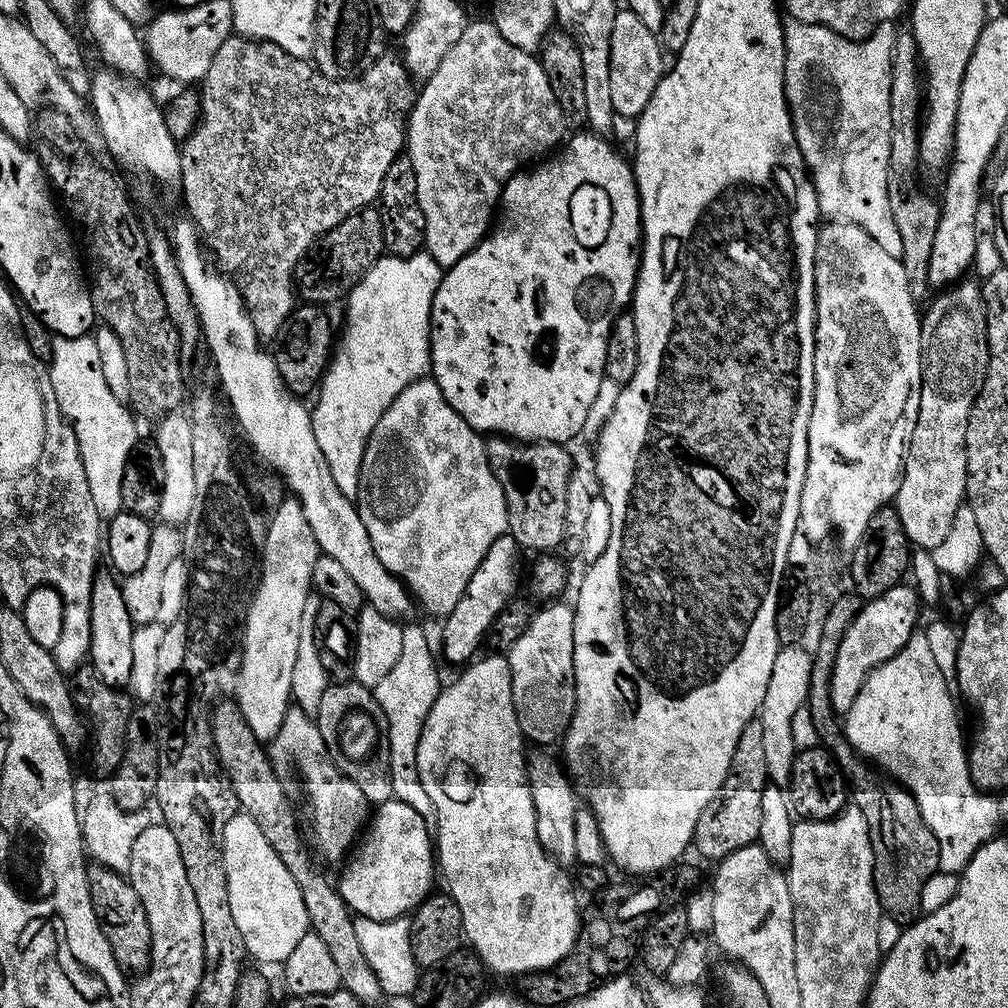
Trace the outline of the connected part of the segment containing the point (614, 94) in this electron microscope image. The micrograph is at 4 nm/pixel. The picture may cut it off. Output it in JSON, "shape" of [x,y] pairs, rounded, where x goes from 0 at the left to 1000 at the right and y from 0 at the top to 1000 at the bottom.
{"shape":[[[622,10],[612,11],[605,34],[605,101],[609,101],[612,116],[634,117],[638,113],[661,70],[659,59],[661,56],[652,33],[641,30],[633,14]]]}

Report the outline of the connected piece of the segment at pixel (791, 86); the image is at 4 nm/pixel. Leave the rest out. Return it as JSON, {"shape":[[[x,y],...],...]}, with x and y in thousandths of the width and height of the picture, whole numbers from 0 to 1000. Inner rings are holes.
{"shape":[[[785,18],[777,21],[778,26],[778,92],[782,98],[782,110],[786,113],[786,124],[792,141],[792,149],[802,166],[802,174],[806,176],[806,184],[810,186],[810,195],[813,205],[814,215],[825,220],[850,222],[879,248],[879,252],[892,254],[895,248],[895,236],[891,236],[891,224],[887,224],[887,216],[883,212],[883,196],[881,195],[881,177],[885,161],[885,106],[883,93],[885,92],[885,47],[889,41],[890,29],[884,23],[873,24],[857,40],[841,40],[831,34],[826,28],[814,24],[801,24],[795,20]]]}

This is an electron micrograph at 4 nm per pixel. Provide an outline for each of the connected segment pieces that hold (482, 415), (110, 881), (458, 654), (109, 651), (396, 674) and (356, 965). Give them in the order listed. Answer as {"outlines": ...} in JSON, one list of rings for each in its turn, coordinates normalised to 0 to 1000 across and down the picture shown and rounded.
{"outlines":[[[[575,129],[564,134],[555,150],[537,158],[528,166],[509,173],[501,181],[490,225],[470,248],[463,250],[437,275],[437,283],[429,297],[427,373],[432,377],[435,387],[438,387],[442,399],[446,399],[450,407],[454,407],[456,414],[471,429],[495,431],[517,438],[563,441],[563,437],[578,430],[581,411],[593,391],[593,381],[600,372],[601,339],[615,308],[611,306],[617,305],[618,302],[619,305],[626,303],[627,291],[631,288],[631,274],[635,271],[637,249],[635,193],[631,190],[628,164],[619,160],[618,153],[603,140],[603,137],[586,129]]],[[[94,855],[87,857],[87,878],[95,914],[99,917],[101,927],[105,927],[105,935],[109,935],[109,942],[117,958],[127,966],[146,964],[148,956],[151,955],[151,932],[149,914],[145,912],[145,899],[141,899],[137,883],[133,883],[126,868]]],[[[504,529],[496,531],[490,536],[482,548],[482,553],[474,560],[474,564],[466,571],[462,584],[454,593],[450,605],[444,607],[439,614],[438,621],[438,647],[441,653],[450,658],[459,660],[469,654],[475,639],[479,638],[484,628],[484,623],[492,615],[494,609],[511,592],[514,567],[512,554],[516,544],[511,534]]],[[[99,565],[90,572],[91,588],[87,595],[87,647],[89,658],[101,677],[110,683],[122,684],[129,673],[131,624],[129,605],[125,605],[125,593],[120,576],[110,566]]],[[[413,619],[399,622],[399,645],[395,648],[395,657],[391,657],[387,669],[383,669],[379,677],[375,677],[371,686],[375,700],[385,717],[384,751],[387,756],[390,791],[403,796],[403,800],[411,800],[411,804],[415,804],[415,808],[419,808],[419,812],[426,815],[432,814],[433,805],[415,768],[415,736],[419,732],[423,708],[427,708],[427,700],[431,700],[438,682],[438,676],[433,668],[433,655],[429,652],[424,629]]],[[[219,692],[209,699],[210,742],[214,745],[214,753],[218,755],[222,769],[230,777],[232,788],[238,797],[237,805],[243,806],[252,815],[256,815],[256,823],[260,823],[264,835],[272,839],[276,851],[280,851],[280,859],[288,863],[288,871],[296,875],[296,883],[300,883],[300,896],[304,898],[306,920],[319,931],[319,935],[327,941],[328,948],[335,958],[337,979],[352,990],[360,998],[378,995],[381,983],[375,974],[375,966],[363,954],[363,946],[359,946],[359,938],[355,936],[355,927],[351,927],[351,909],[345,897],[337,889],[336,880],[329,877],[315,865],[306,847],[307,840],[298,831],[298,823],[294,815],[294,806],[286,795],[286,786],[278,775],[279,767],[272,761],[263,739],[254,731],[252,724],[244,720],[244,712],[240,704],[230,692]]]]}

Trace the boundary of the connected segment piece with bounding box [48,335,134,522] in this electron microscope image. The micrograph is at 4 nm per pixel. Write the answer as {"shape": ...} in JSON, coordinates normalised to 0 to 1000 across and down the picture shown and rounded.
{"shape":[[[90,332],[77,335],[56,333],[52,338],[52,356],[48,370],[54,383],[54,395],[77,435],[81,462],[85,466],[85,478],[89,478],[89,494],[93,494],[93,506],[97,506],[100,517],[106,518],[121,506],[121,466],[125,462],[125,454],[133,439],[132,410],[125,404],[124,398],[109,391],[109,383],[105,383],[105,375],[101,375],[101,359],[97,356],[97,343]]]}

